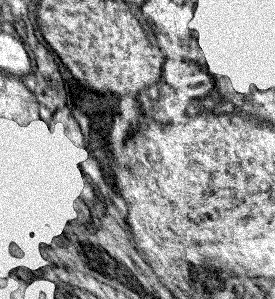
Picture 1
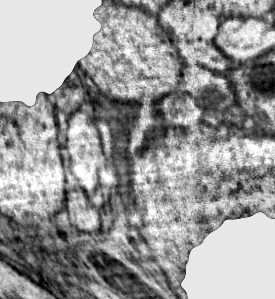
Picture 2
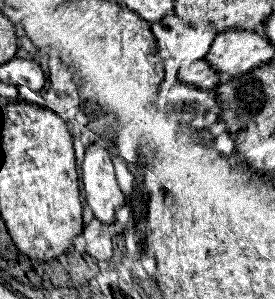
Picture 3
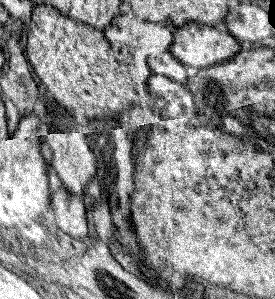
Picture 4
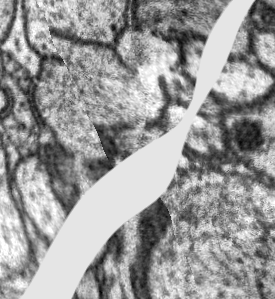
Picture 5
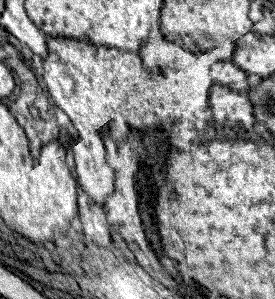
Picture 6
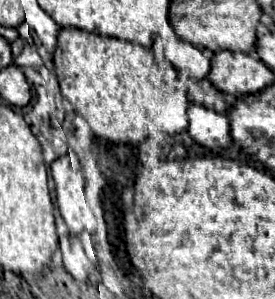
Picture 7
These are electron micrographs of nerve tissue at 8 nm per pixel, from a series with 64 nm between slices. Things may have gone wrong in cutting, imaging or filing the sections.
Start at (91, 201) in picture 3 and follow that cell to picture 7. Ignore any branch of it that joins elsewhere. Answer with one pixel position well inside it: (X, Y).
(74, 195)

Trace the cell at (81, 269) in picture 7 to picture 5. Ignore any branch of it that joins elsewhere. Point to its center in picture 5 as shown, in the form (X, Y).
(88, 290)

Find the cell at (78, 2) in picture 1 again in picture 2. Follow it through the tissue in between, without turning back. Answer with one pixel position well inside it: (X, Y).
(126, 52)

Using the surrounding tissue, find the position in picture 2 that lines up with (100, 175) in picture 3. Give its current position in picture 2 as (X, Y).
(86, 140)

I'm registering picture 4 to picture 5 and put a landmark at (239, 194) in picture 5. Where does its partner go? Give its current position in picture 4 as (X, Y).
(250, 155)

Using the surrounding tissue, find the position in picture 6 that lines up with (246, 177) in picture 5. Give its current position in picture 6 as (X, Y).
(274, 149)

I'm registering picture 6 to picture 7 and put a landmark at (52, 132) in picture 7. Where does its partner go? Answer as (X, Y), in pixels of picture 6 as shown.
(39, 121)

